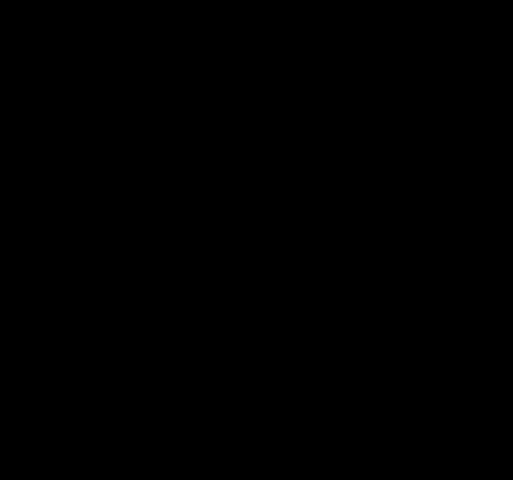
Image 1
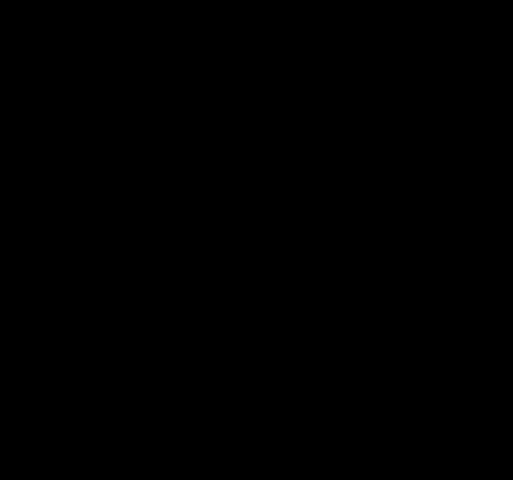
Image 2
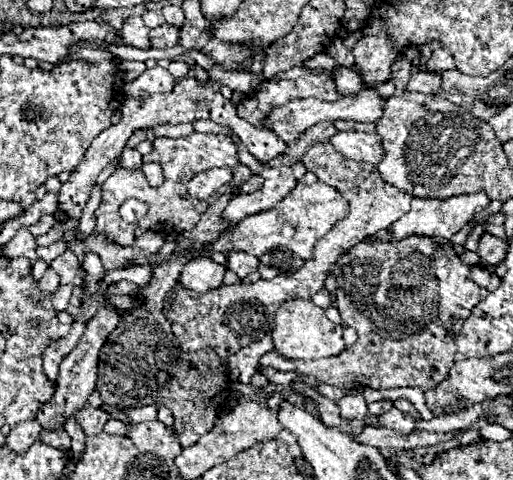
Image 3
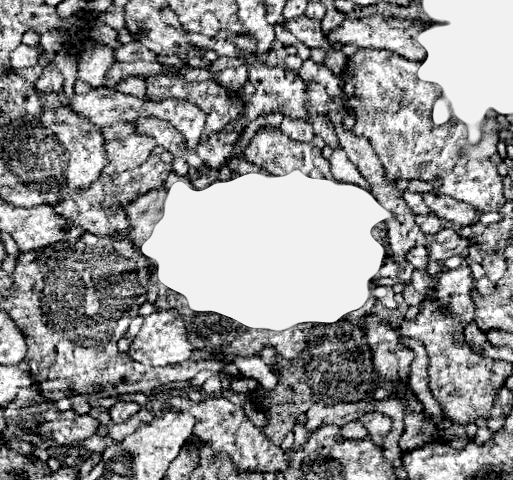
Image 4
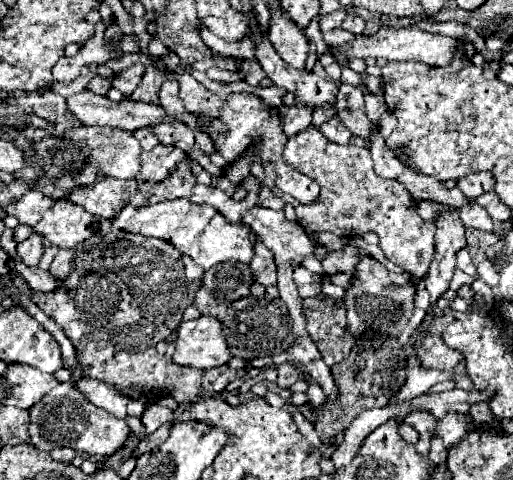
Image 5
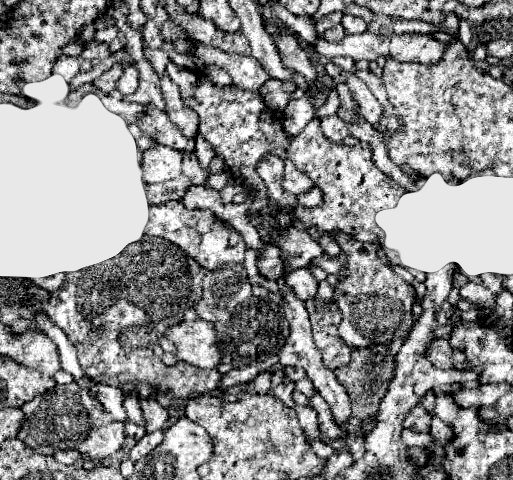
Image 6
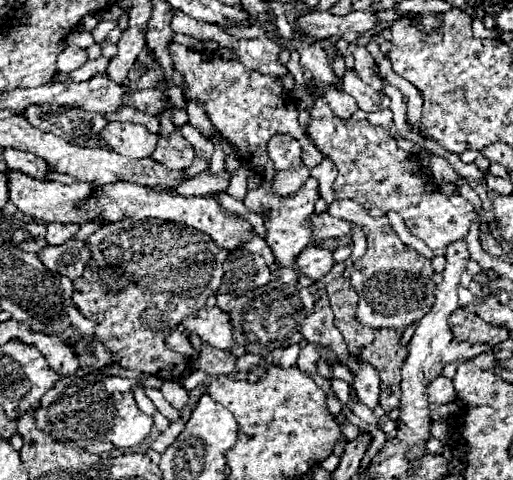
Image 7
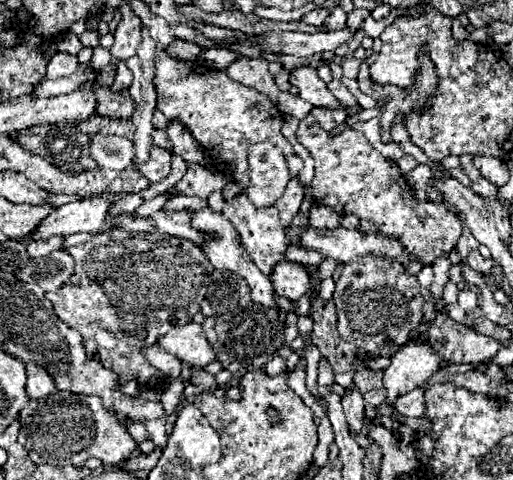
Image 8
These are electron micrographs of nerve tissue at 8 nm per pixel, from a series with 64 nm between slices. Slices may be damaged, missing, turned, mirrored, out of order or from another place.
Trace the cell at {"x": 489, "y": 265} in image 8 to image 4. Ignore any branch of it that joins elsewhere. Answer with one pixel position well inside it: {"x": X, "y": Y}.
{"x": 418, "y": 256}

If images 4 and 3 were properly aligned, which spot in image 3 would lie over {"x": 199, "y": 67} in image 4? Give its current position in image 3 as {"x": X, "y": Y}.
{"x": 279, "y": 68}

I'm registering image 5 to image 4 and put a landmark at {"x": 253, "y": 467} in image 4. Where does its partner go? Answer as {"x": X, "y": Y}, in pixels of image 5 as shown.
{"x": 301, "y": 473}

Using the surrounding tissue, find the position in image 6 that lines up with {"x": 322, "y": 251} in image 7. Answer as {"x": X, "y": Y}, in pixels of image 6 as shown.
{"x": 303, "y": 273}

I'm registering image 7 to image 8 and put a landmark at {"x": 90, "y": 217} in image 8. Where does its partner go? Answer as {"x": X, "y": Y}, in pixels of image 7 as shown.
{"x": 113, "y": 199}

